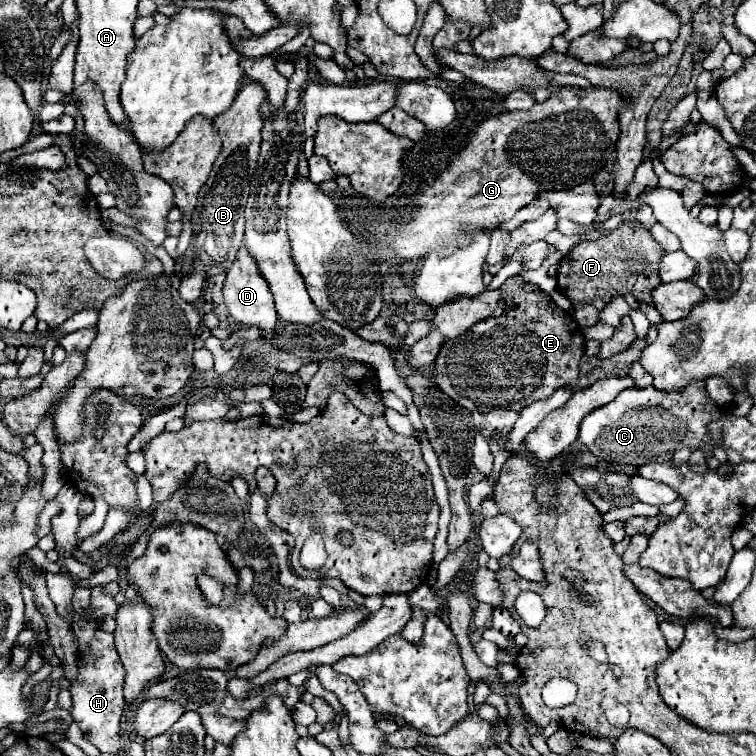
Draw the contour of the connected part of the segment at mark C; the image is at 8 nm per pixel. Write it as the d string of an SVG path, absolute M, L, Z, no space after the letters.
M690 383L680 395L668 395L664 391L656 391L654 387L632 387L620 391L612 403L588 413L580 423L578 439L598 459L634 467L646 463L666 463L684 447L698 449L704 445L706 457L710 457L714 441L706 435L706 425L714 417L720 417L720 409L706 395L704 383Z

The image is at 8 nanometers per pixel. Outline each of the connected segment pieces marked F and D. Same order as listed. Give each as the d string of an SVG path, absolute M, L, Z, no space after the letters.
M624 221L618 229L594 241L578 243L558 265L558 291L574 305L574 319L580 327L594 325L600 309L616 295L630 293L646 303L652 303L652 287L660 285L658 263L662 247L648 235L648 229L638 221Z
M242 247L236 255L236 261L232 263L226 281L224 281L224 303L230 311L230 315L234 317L236 323L242 323L246 327L258 327L262 329L262 335L268 337L274 331L276 325L276 309L272 303L272 293L268 291L268 285L264 283L256 261L248 255L246 247Z

